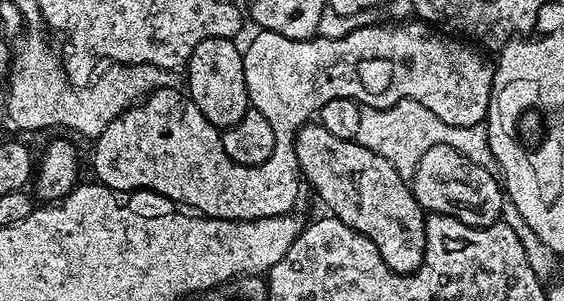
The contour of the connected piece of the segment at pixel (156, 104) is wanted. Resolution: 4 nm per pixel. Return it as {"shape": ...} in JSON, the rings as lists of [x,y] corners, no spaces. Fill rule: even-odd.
{"shape":[[[175,88],[155,90],[153,93],[148,94],[139,105],[131,107],[117,120],[113,120],[109,124],[109,128],[105,128],[105,132],[101,132],[99,137],[94,139],[93,146],[95,146],[95,162],[103,169],[102,185],[109,186],[116,192],[124,192],[123,190],[156,190],[161,197],[172,198],[173,201],[180,202],[183,205],[180,207],[190,208],[192,211],[208,218],[224,218],[230,222],[248,222],[258,218],[272,218],[273,216],[292,213],[296,209],[294,206],[295,201],[299,198],[301,178],[297,173],[294,149],[287,148],[287,150],[283,150],[283,148],[277,148],[273,152],[273,156],[269,156],[269,160],[265,160],[265,164],[260,166],[246,166],[245,164],[237,164],[233,160],[229,160],[229,156],[225,156],[225,148],[223,147],[220,131],[209,120],[205,120],[205,116],[199,111],[197,104],[190,96],[186,93],[178,94]]]}

